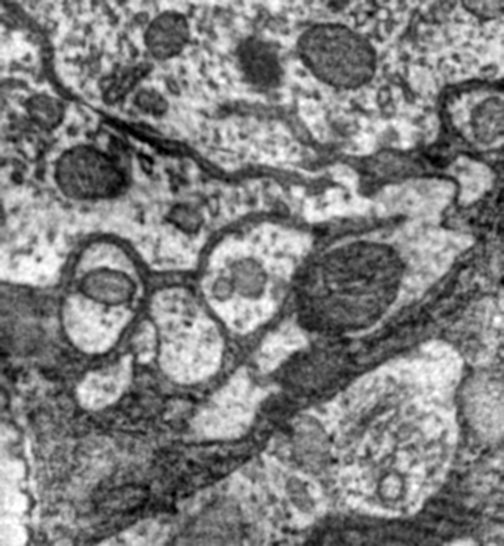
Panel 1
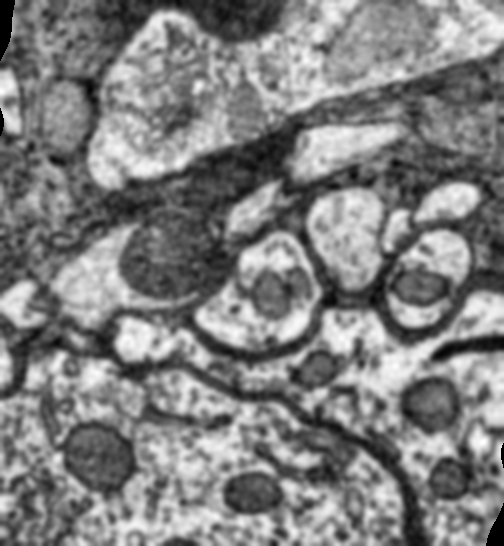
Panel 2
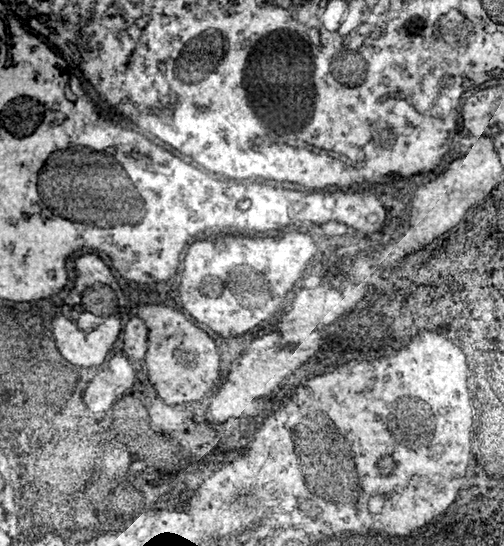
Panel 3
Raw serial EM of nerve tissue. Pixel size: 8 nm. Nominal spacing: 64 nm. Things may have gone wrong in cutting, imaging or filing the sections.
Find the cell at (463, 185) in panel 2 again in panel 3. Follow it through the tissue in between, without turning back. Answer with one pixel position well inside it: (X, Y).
(110, 385)

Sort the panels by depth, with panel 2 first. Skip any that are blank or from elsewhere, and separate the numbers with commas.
2, 1, 3

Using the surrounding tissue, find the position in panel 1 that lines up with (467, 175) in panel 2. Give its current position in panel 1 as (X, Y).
(88, 419)

